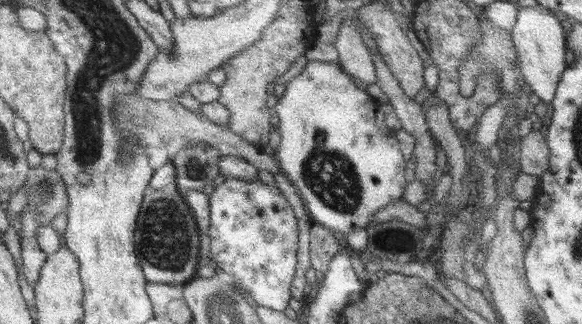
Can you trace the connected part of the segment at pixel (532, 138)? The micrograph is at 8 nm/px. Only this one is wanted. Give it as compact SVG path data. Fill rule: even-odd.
M532 130L524 134L520 141L520 169L521 173L536 175L538 178L548 171L550 151L544 135L540 131Z

